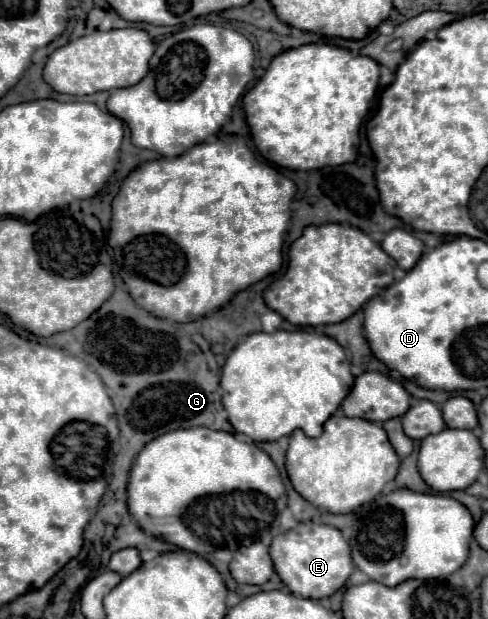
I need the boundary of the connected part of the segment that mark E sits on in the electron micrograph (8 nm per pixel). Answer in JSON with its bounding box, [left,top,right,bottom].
[270,523,354,599]

